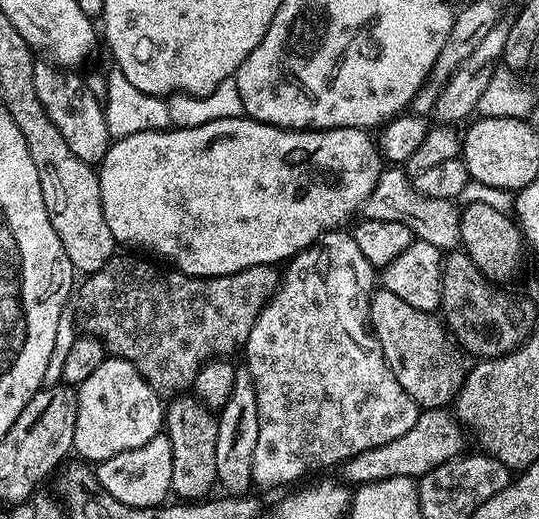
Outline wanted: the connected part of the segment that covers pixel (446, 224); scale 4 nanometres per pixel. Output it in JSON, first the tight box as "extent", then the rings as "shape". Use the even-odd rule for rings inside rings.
{"extent":[361,167,460,251],"shape":[[[387,167],[380,172],[375,186],[365,199],[361,213],[366,219],[389,219],[389,223],[405,223],[412,238],[433,243],[433,247],[440,251],[460,248],[460,210],[456,202],[423,197],[415,190],[412,178],[402,168]]]}

